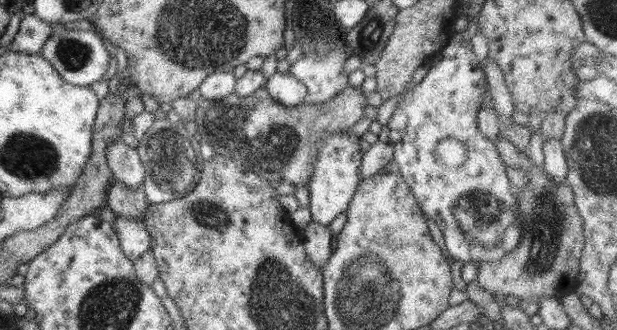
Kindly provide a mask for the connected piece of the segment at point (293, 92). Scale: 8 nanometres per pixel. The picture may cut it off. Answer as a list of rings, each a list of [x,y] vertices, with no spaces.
[[[277,71],[265,81],[264,87],[266,92],[276,99],[276,102],[284,106],[304,105],[306,97],[308,97],[308,88],[292,74]]]

